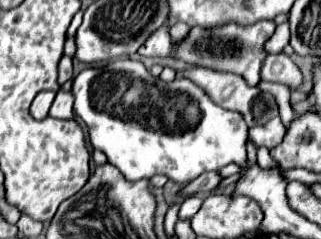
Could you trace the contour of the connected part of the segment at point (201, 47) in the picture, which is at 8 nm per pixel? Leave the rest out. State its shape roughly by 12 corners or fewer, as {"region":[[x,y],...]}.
{"region":[[274,21],[192,27],[174,43],[162,27],[144,57],[176,57],[194,67],[260,83]]}

